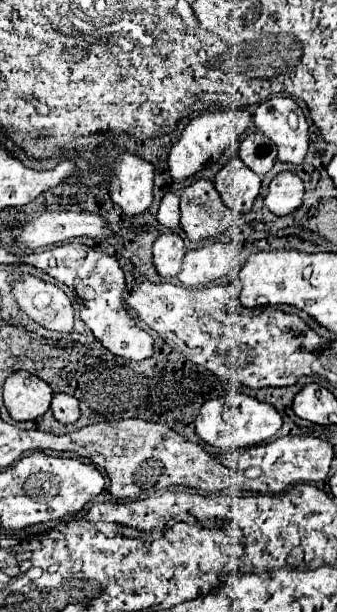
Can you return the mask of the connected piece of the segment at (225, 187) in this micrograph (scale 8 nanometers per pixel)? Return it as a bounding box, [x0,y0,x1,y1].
[215,153,261,211]

